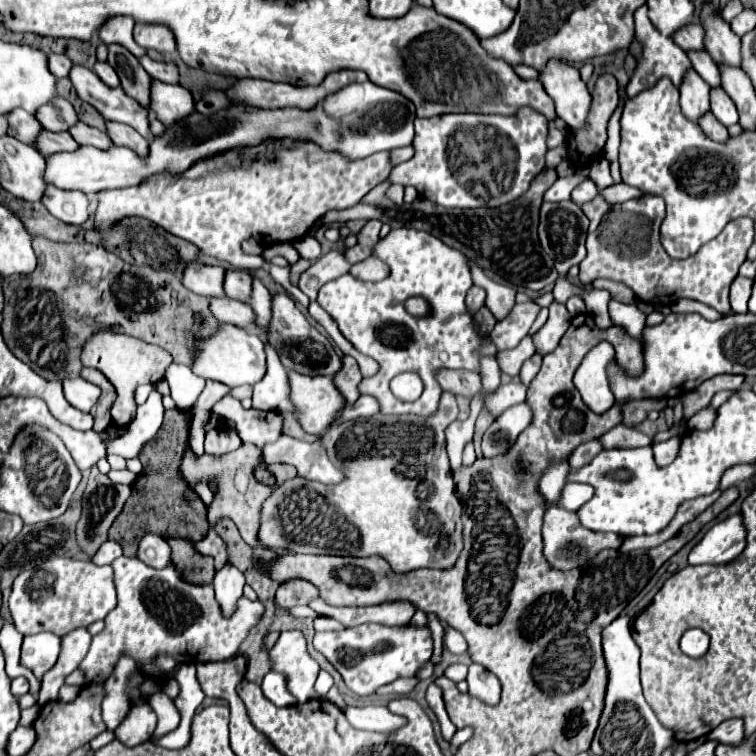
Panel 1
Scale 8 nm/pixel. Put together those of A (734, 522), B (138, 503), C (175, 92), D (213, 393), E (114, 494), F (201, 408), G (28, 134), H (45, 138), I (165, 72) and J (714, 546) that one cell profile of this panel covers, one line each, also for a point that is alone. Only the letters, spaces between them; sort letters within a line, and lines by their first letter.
A J
B
C
D F
E
G
H
I

